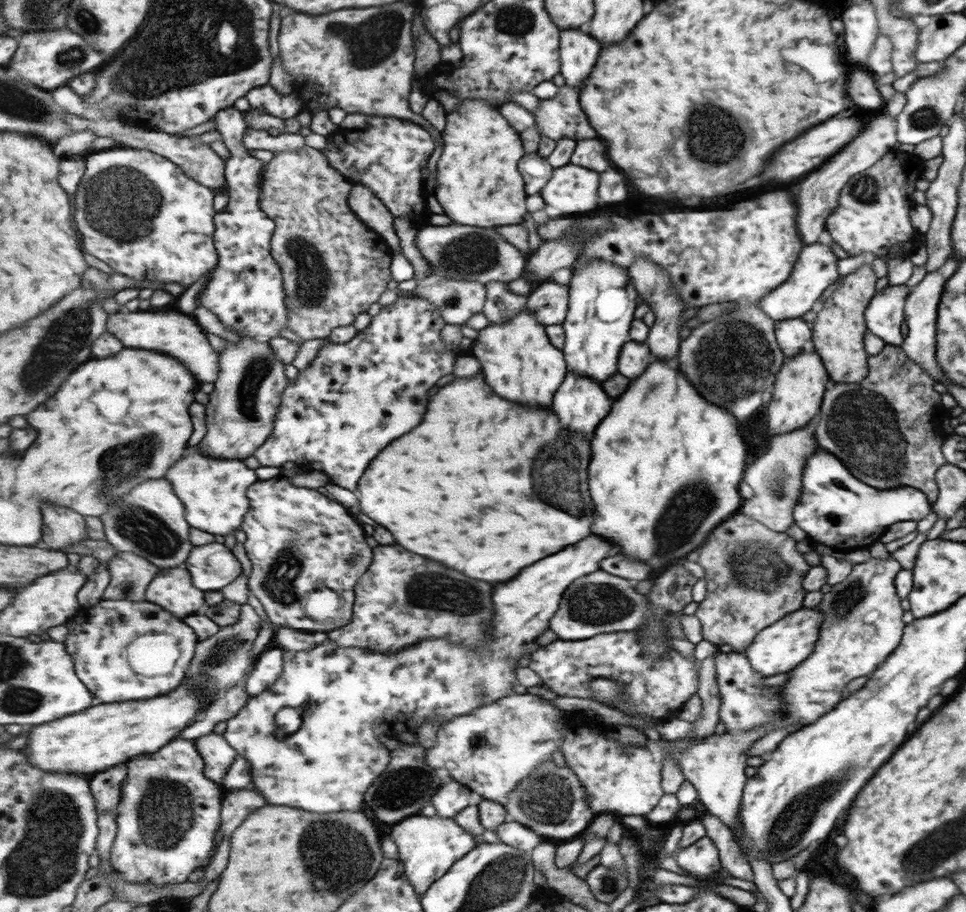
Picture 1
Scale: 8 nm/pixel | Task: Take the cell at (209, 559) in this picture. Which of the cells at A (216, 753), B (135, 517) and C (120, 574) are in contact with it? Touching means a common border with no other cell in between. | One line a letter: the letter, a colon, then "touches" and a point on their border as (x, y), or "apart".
A: apart
B: touches (189, 557)
C: apart

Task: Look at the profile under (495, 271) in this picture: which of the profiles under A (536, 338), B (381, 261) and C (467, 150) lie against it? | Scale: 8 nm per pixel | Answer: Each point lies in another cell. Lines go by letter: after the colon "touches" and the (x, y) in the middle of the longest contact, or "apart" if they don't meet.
A: apart
B: apart
C: touches (476, 225)

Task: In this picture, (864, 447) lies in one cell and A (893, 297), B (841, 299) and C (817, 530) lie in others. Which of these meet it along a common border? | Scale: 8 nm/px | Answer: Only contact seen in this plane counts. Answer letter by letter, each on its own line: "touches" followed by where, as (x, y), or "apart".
A: touches (892, 344)
B: touches (848, 382)
C: touches (866, 482)

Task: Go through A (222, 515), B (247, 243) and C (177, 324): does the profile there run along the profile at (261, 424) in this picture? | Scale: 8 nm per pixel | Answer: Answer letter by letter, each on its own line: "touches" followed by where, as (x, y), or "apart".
A: touches (217, 457)
B: touches (256, 338)
C: touches (220, 368)

